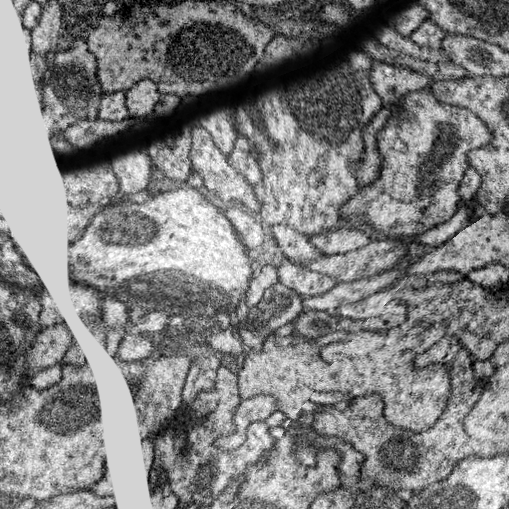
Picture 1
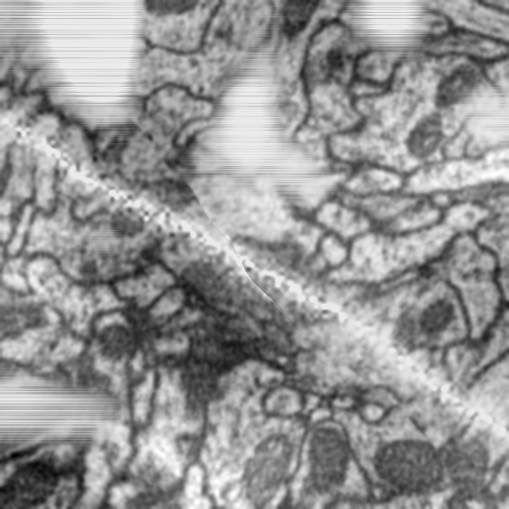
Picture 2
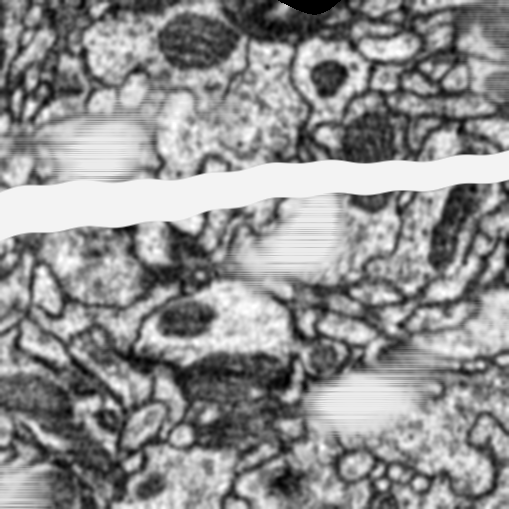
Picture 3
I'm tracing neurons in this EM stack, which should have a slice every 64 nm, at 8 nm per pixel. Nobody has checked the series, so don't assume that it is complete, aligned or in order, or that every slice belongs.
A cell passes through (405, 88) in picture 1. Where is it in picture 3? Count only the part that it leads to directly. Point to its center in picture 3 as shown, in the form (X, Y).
(416, 131)

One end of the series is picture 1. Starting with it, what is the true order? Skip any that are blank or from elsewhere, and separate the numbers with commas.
1, 3, 2

